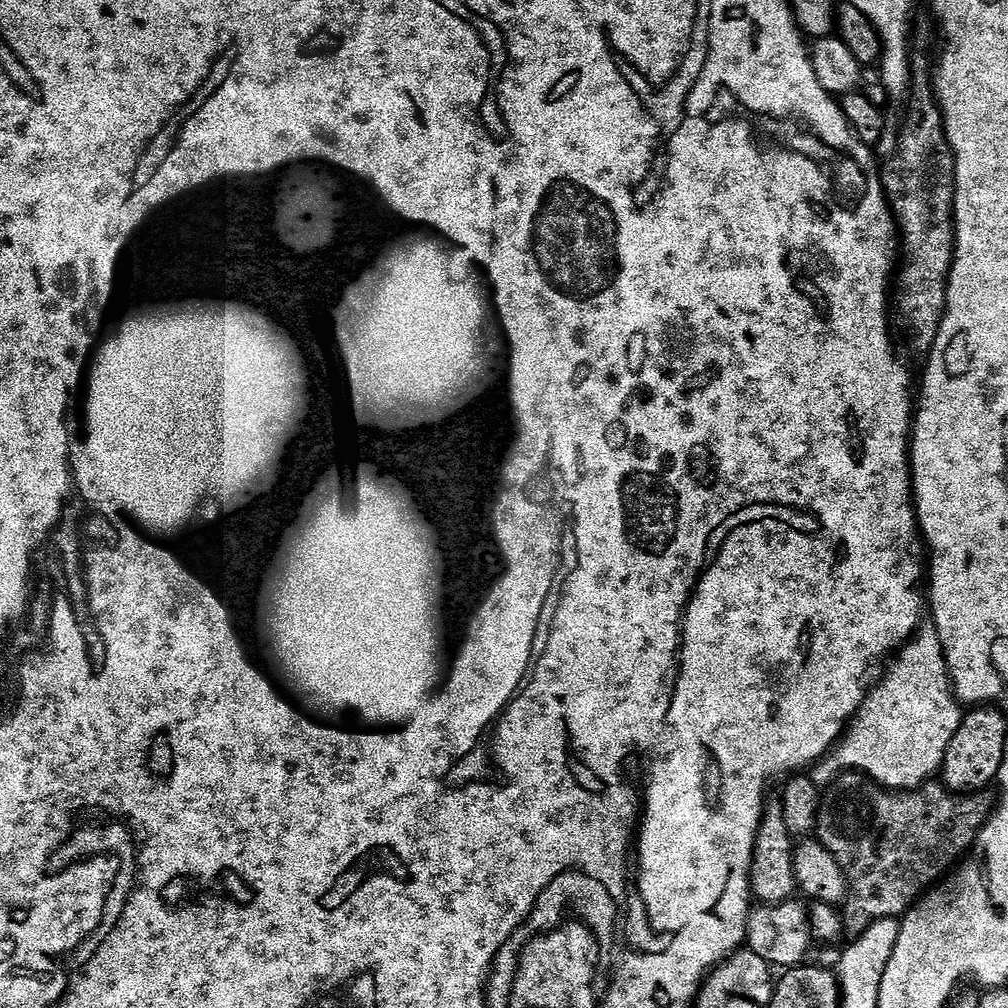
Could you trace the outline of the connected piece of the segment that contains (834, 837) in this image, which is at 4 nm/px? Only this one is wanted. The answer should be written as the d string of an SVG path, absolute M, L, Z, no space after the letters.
M848 770L841 776L844 777L832 788L832 809L829 812L827 809L818 821L818 839L834 854L848 876L850 891L842 905L842 915L845 933L855 938L874 920L903 917L923 893L949 869L959 865L969 855L976 835L992 815L994 804L984 794L953 794L940 782L929 782L915 790L889 790L858 772Z

